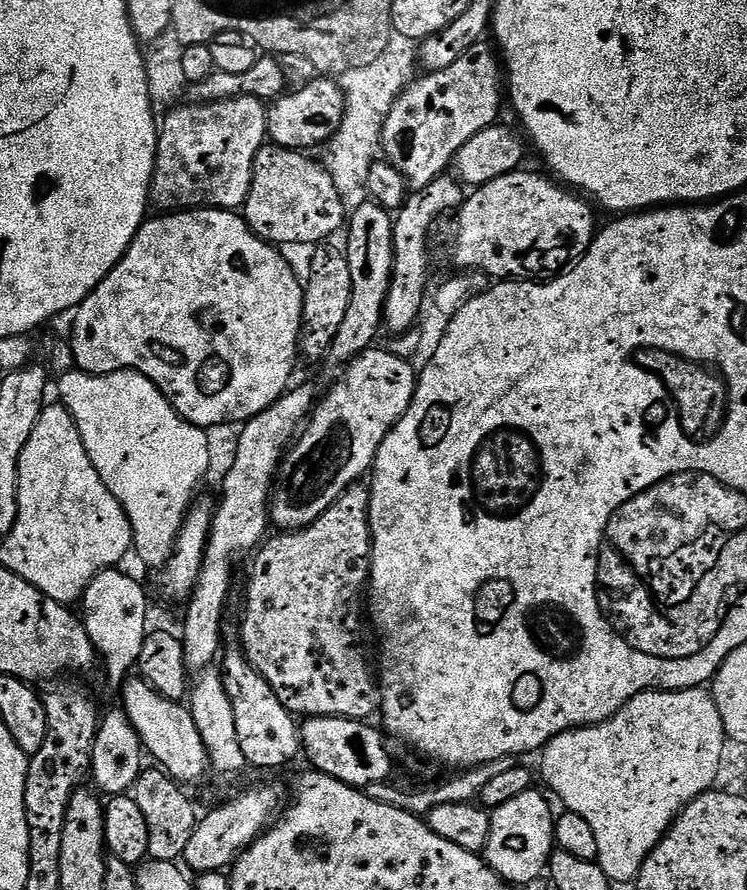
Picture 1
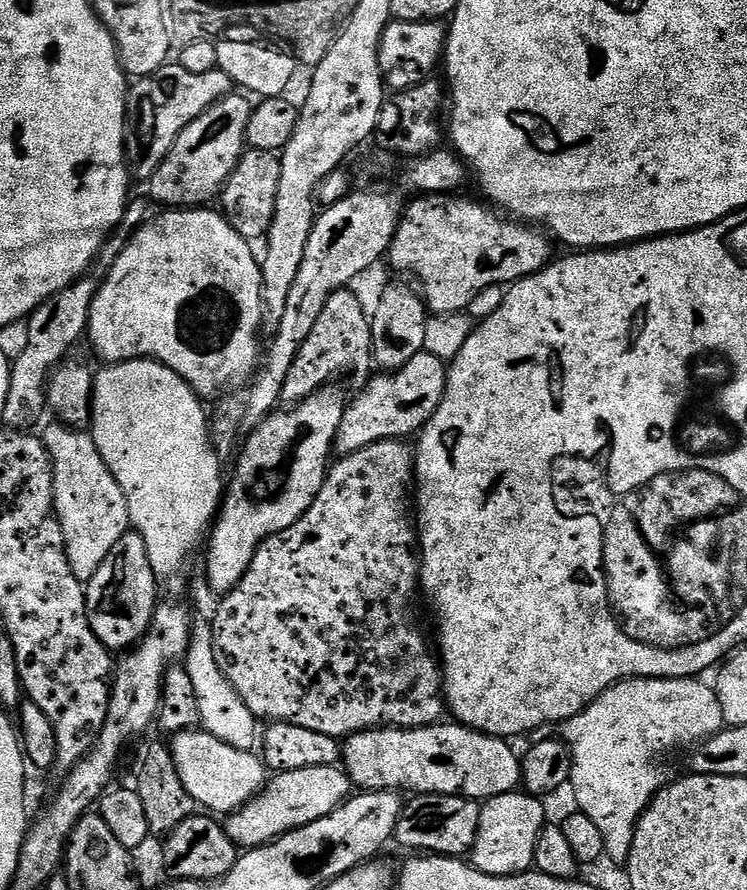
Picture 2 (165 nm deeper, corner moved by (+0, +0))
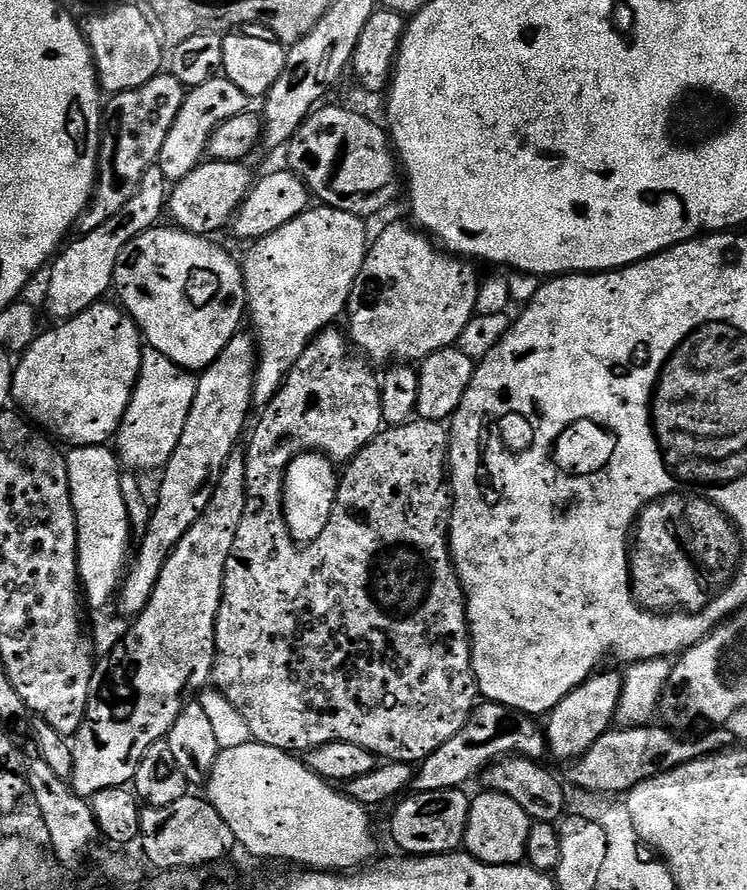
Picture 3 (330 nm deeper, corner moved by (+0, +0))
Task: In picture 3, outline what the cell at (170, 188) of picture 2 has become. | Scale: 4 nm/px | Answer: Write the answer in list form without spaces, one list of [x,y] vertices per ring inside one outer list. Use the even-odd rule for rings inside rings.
[[[223,74],[191,89],[185,95],[182,110],[178,110],[178,118],[174,118],[174,126],[170,126],[170,134],[166,134],[166,142],[162,146],[158,166],[166,179],[175,182],[186,178],[186,174],[190,174],[190,170],[197,168],[205,159],[214,130],[218,130],[226,118],[234,118],[234,114],[242,114],[249,108],[250,97],[238,90],[238,86],[234,86],[234,82],[230,82]]]

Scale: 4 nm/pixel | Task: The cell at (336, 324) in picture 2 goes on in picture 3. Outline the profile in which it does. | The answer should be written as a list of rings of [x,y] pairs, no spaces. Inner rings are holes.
[[[336,326],[325,328],[309,342],[306,350],[302,350],[302,358],[294,362],[283,386],[274,394],[271,402],[263,405],[261,412],[264,413],[261,414],[256,429],[255,424],[251,429],[252,437],[251,432],[247,437],[248,448],[246,447],[244,455],[246,509],[241,525],[238,526],[230,557],[226,560],[223,597],[219,604],[219,614],[216,615],[216,656],[212,682],[215,691],[221,692],[230,706],[234,706],[234,710],[238,710],[242,718],[246,718],[246,726],[250,726],[250,734],[257,744],[274,746],[283,752],[307,754],[330,742],[354,742],[354,746],[370,750],[381,761],[397,760],[416,766],[430,754],[434,754],[438,746],[450,742],[450,738],[454,738],[454,734],[458,734],[458,730],[466,726],[478,703],[476,675],[472,665],[472,639],[468,637],[468,609],[464,603],[464,588],[460,585],[456,567],[452,564],[452,550],[448,542],[448,527],[452,521],[452,489],[448,475],[449,429],[439,420],[419,418],[407,424],[385,427],[382,418],[381,377],[372,373],[373,365],[363,355],[352,356],[349,337],[338,329]],[[304,452],[323,452],[329,460],[340,466],[347,460],[353,460],[342,468],[342,475],[336,486],[334,510],[330,514],[330,522],[326,522],[326,530],[322,530],[322,534],[318,534],[314,542],[301,546],[290,534],[285,521],[284,476],[288,473],[290,462],[294,462],[294,458]]]

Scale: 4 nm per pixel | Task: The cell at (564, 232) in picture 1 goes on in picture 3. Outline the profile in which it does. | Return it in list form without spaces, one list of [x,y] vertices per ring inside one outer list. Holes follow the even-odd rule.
[[[388,224],[377,236],[375,233],[348,299],[346,312],[349,317],[352,315],[352,321],[346,330],[351,343],[376,366],[388,366],[393,361],[419,362],[438,350],[453,347],[476,315],[476,295],[480,289],[477,265],[453,256],[433,243],[419,227],[408,224]]]

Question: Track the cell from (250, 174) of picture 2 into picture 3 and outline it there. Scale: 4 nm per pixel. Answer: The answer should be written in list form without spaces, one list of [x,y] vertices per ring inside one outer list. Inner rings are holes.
[[[205,159],[186,178],[175,181],[166,205],[167,215],[172,215],[171,223],[190,234],[211,237],[219,228],[227,229],[242,202],[252,189],[254,175],[244,162],[222,162]]]

